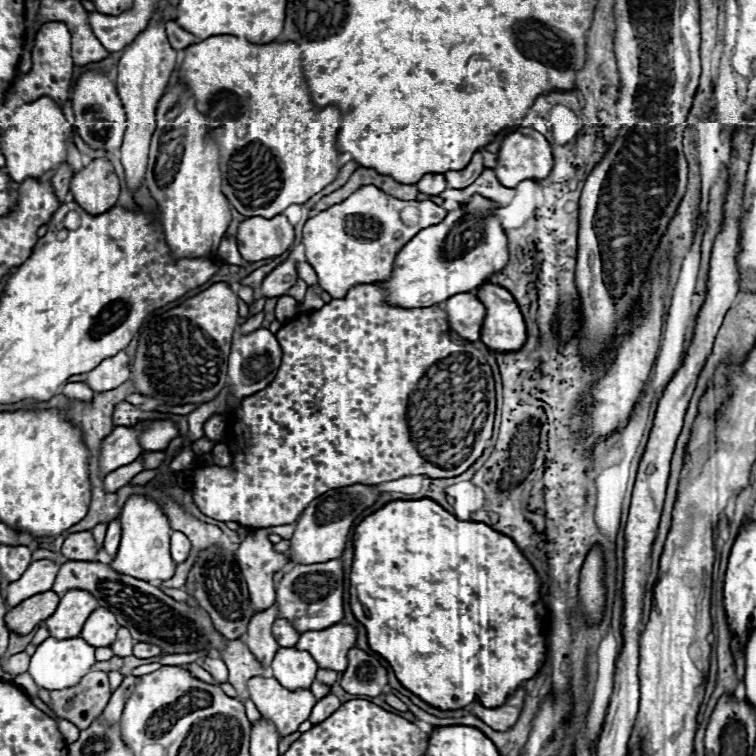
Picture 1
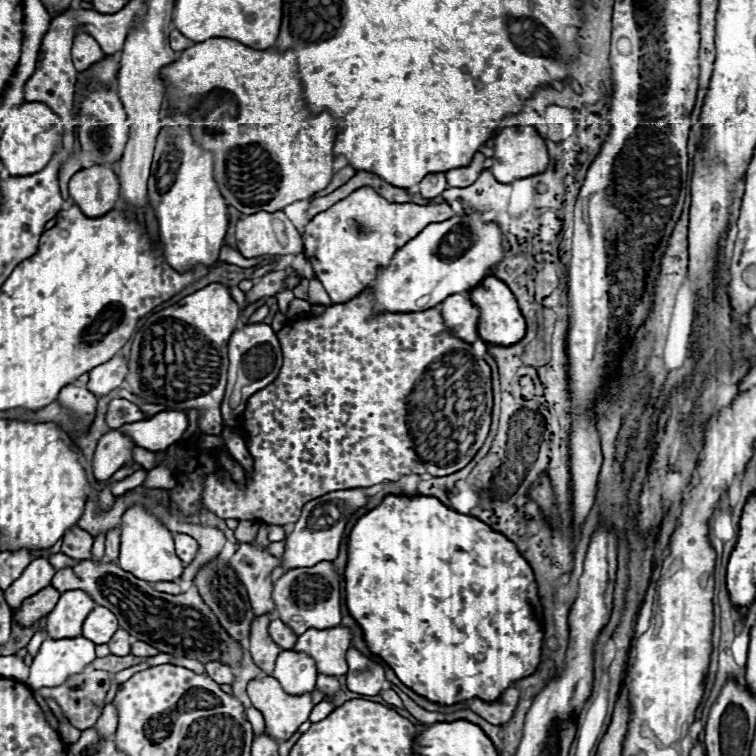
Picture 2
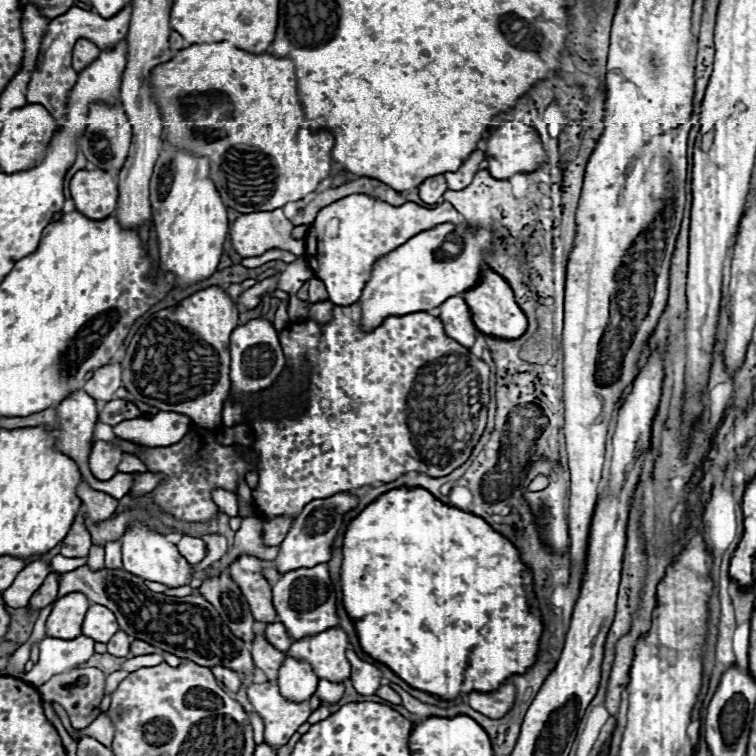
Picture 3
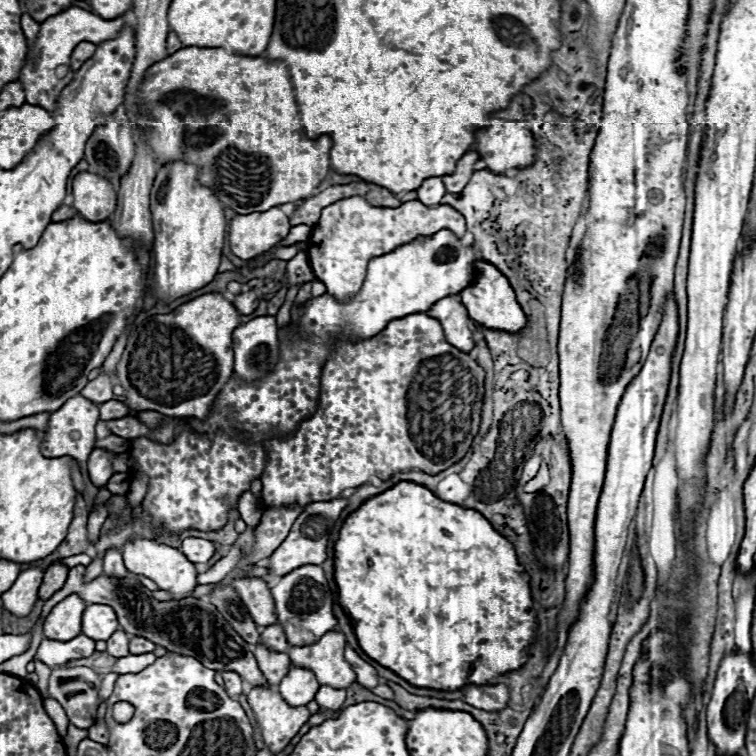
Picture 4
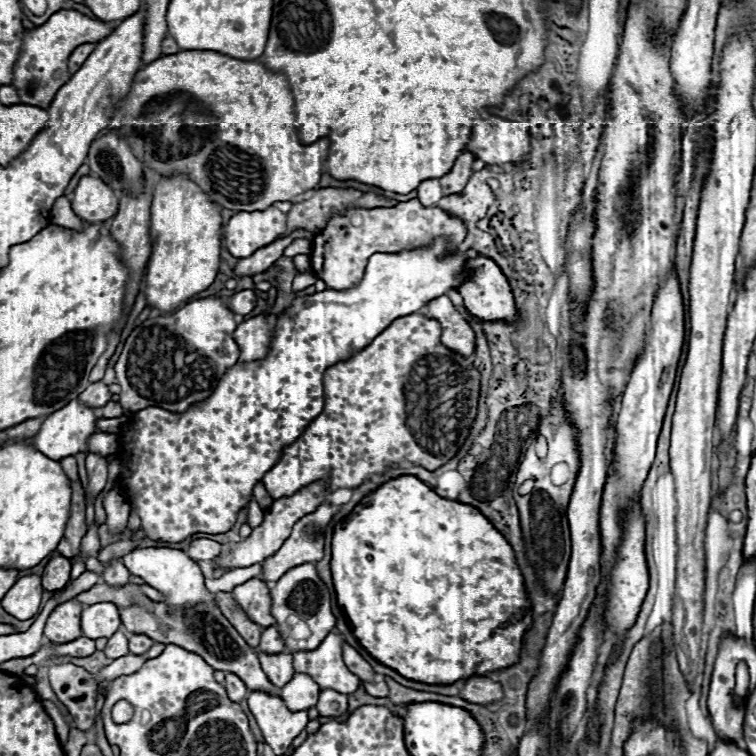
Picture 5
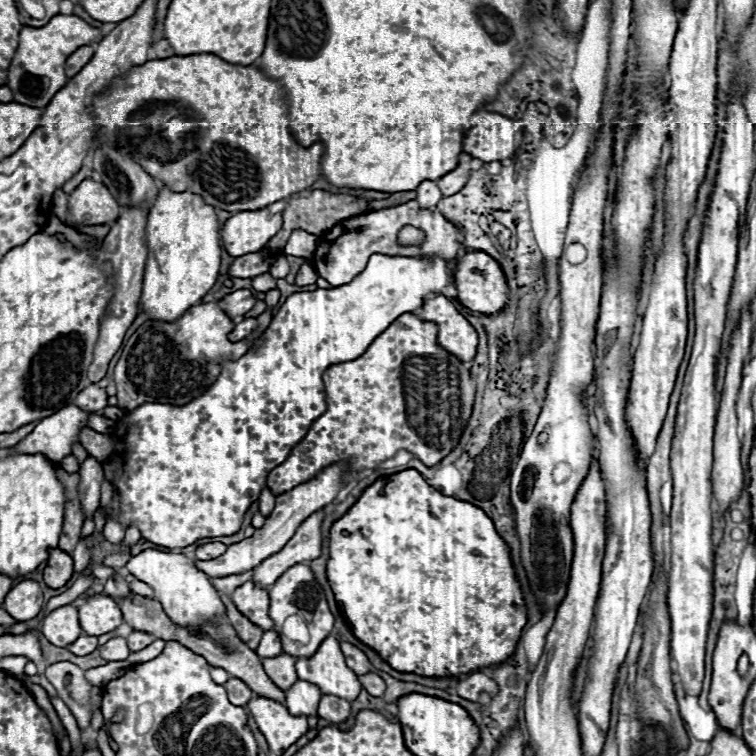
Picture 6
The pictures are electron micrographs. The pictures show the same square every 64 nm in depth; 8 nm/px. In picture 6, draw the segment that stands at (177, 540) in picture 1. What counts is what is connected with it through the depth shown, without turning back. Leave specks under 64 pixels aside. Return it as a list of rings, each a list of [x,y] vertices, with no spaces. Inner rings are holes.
[[[208,542],[208,544],[202,544],[196,548],[196,558],[198,560],[210,560],[210,558],[218,558],[226,552],[226,544],[222,542]]]

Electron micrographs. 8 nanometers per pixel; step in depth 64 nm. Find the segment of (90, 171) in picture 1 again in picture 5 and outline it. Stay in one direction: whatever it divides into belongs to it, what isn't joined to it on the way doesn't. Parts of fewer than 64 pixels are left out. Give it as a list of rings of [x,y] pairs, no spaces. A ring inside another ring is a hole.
[[[84,176],[74,190],[72,210],[82,222],[96,224],[112,218],[118,212],[118,200],[110,186],[106,186],[102,180]]]

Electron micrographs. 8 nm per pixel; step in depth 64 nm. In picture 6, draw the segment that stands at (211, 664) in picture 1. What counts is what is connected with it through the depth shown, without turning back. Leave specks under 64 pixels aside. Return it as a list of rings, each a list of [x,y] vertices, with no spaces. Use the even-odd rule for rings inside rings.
[[[230,678],[230,682],[226,682],[224,688],[228,690],[230,702],[236,704],[236,706],[246,706],[252,700],[252,696],[254,696],[254,692],[238,678]]]

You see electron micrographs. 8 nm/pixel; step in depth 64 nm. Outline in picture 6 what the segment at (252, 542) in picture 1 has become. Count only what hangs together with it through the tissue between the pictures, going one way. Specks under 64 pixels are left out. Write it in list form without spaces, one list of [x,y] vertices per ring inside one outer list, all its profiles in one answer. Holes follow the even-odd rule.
[[[246,582],[246,584],[238,586],[230,598],[236,604],[236,608],[242,614],[246,614],[246,618],[250,618],[250,622],[260,626],[262,630],[270,630],[274,626],[274,622],[270,620],[269,616],[270,597],[268,590],[258,588],[252,582]]]

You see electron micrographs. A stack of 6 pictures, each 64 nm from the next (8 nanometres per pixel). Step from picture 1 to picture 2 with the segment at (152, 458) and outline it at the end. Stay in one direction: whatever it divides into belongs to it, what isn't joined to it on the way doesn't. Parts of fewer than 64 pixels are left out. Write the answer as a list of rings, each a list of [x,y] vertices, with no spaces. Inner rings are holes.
[[[134,446],[132,458],[134,458],[138,464],[142,464],[146,470],[152,470],[152,468],[154,468],[154,454],[152,454],[150,450],[144,450],[144,448],[140,448],[140,446]]]

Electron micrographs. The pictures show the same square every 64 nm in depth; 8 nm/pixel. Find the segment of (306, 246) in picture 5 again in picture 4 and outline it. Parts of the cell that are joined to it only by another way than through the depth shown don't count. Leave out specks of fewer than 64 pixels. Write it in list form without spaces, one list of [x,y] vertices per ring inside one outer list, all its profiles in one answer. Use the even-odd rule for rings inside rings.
[[[292,244],[292,246],[286,246],[286,248],[278,248],[278,250],[274,252],[274,258],[280,258],[280,260],[290,260],[290,258],[294,258],[300,250],[304,250],[304,252],[306,252],[306,246],[304,246],[304,248],[300,248],[298,244]]]

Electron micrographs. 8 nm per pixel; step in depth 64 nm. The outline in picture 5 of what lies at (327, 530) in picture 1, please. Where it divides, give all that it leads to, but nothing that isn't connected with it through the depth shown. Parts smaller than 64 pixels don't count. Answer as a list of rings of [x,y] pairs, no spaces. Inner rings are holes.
[[[322,504],[318,510],[306,514],[294,524],[292,536],[284,542],[284,546],[270,558],[264,560],[260,580],[262,582],[276,582],[286,570],[306,564],[318,562],[324,556],[324,528],[330,518],[338,512],[338,506]]]

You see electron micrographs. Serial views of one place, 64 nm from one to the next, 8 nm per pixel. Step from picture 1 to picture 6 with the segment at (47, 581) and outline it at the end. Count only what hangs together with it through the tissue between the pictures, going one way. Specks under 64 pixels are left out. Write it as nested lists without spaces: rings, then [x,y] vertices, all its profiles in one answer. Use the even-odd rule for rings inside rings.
[[[24,580],[18,586],[14,586],[2,604],[2,608],[18,622],[36,618],[42,612],[42,606],[42,590],[40,584],[34,580]]]

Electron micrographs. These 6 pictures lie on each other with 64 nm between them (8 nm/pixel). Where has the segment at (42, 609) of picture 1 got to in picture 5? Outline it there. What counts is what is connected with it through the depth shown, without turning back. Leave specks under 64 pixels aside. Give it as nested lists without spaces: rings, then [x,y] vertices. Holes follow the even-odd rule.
[[[60,554],[52,556],[44,568],[44,574],[42,574],[44,590],[48,590],[48,592],[62,590],[70,582],[70,568],[72,568],[70,558],[60,556]]]

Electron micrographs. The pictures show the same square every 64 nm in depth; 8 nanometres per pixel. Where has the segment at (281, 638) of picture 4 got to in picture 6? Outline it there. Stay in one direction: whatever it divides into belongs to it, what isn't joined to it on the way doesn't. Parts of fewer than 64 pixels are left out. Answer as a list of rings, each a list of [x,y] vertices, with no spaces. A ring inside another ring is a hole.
[[[266,630],[264,632],[256,654],[260,658],[274,658],[274,656],[282,654],[282,644],[280,644],[280,638],[278,638],[278,634],[274,630]]]

